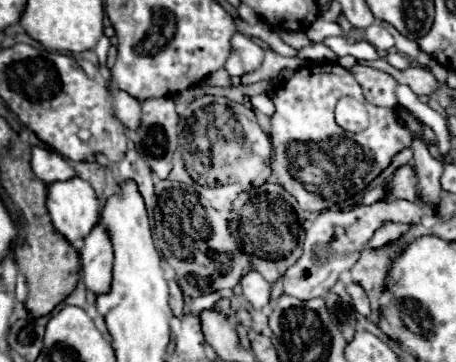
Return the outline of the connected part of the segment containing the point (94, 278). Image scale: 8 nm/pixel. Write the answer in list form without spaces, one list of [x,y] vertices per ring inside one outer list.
[[[97,224],[91,234],[85,238],[81,248],[81,272],[87,290],[95,296],[107,294],[111,290],[111,268],[113,268],[113,250],[107,238],[107,232]]]

